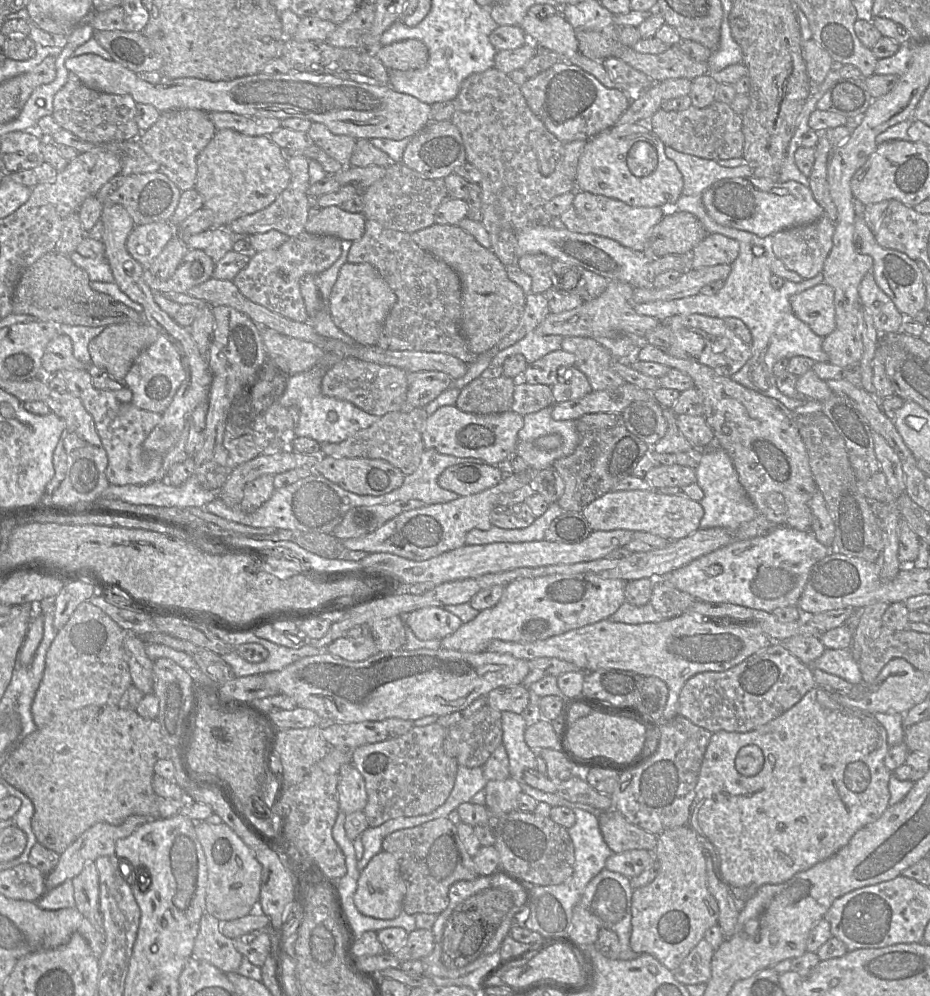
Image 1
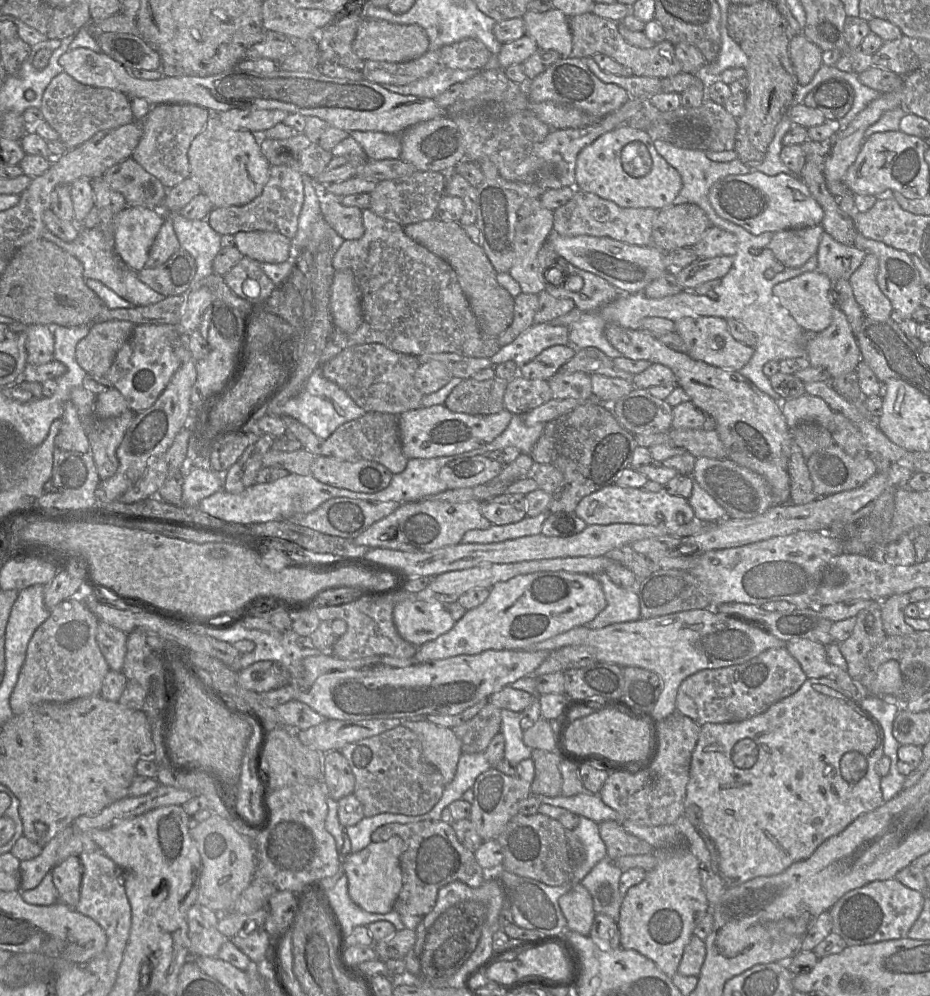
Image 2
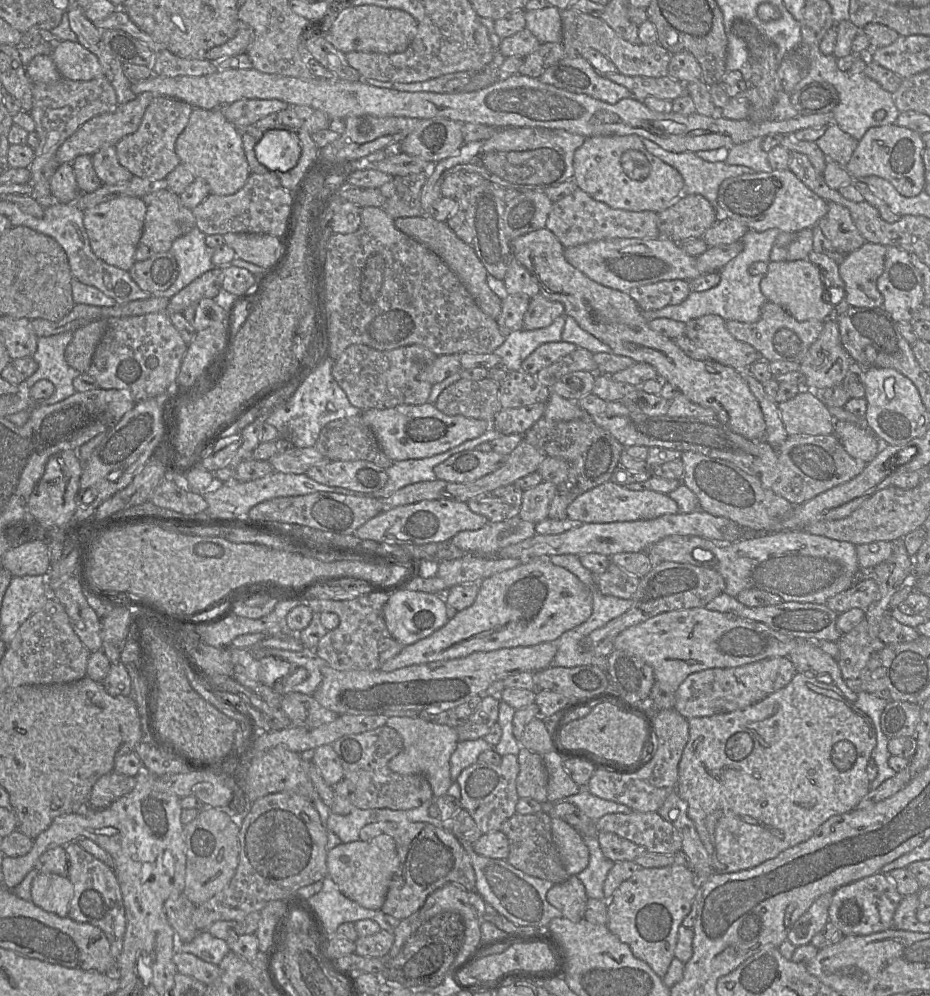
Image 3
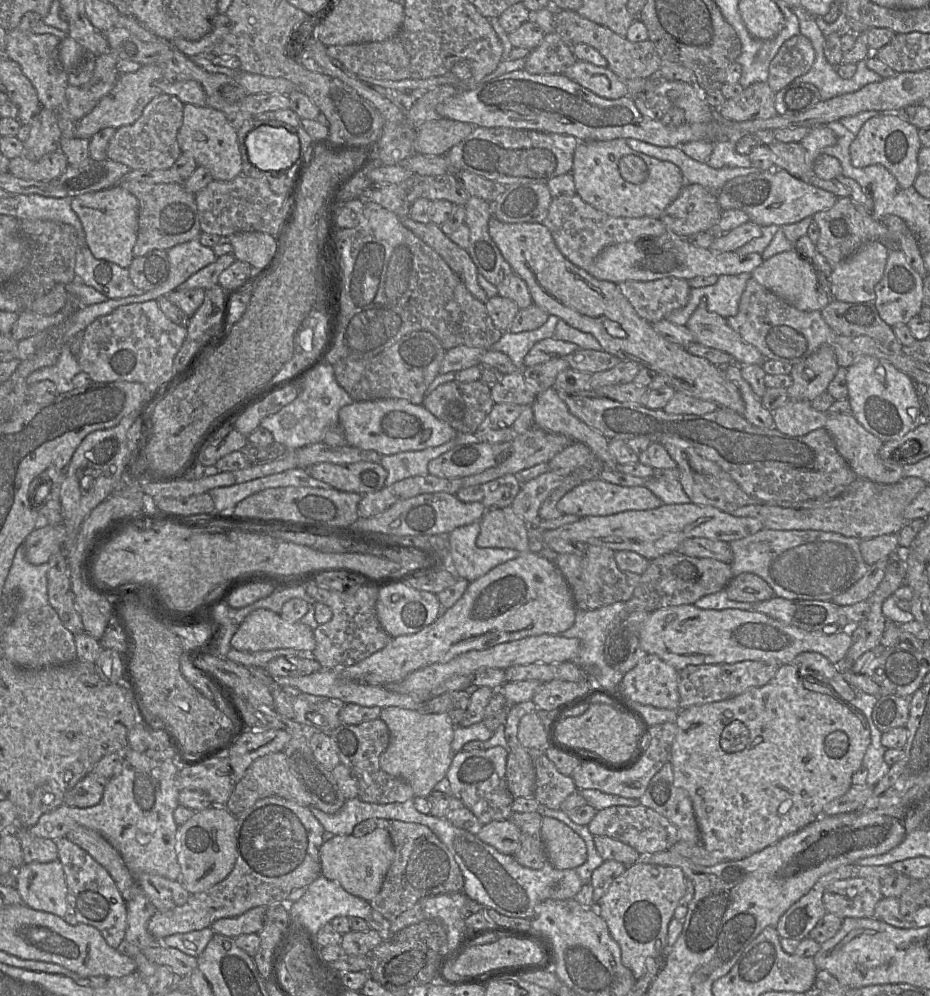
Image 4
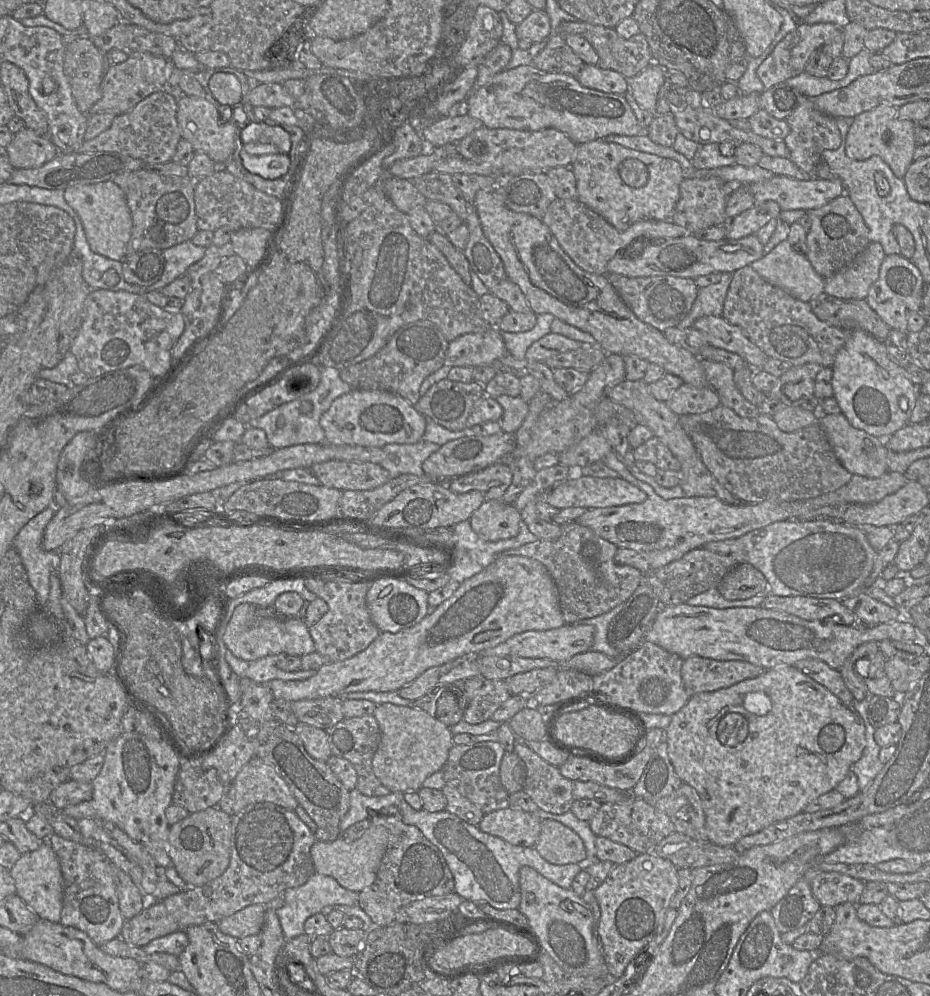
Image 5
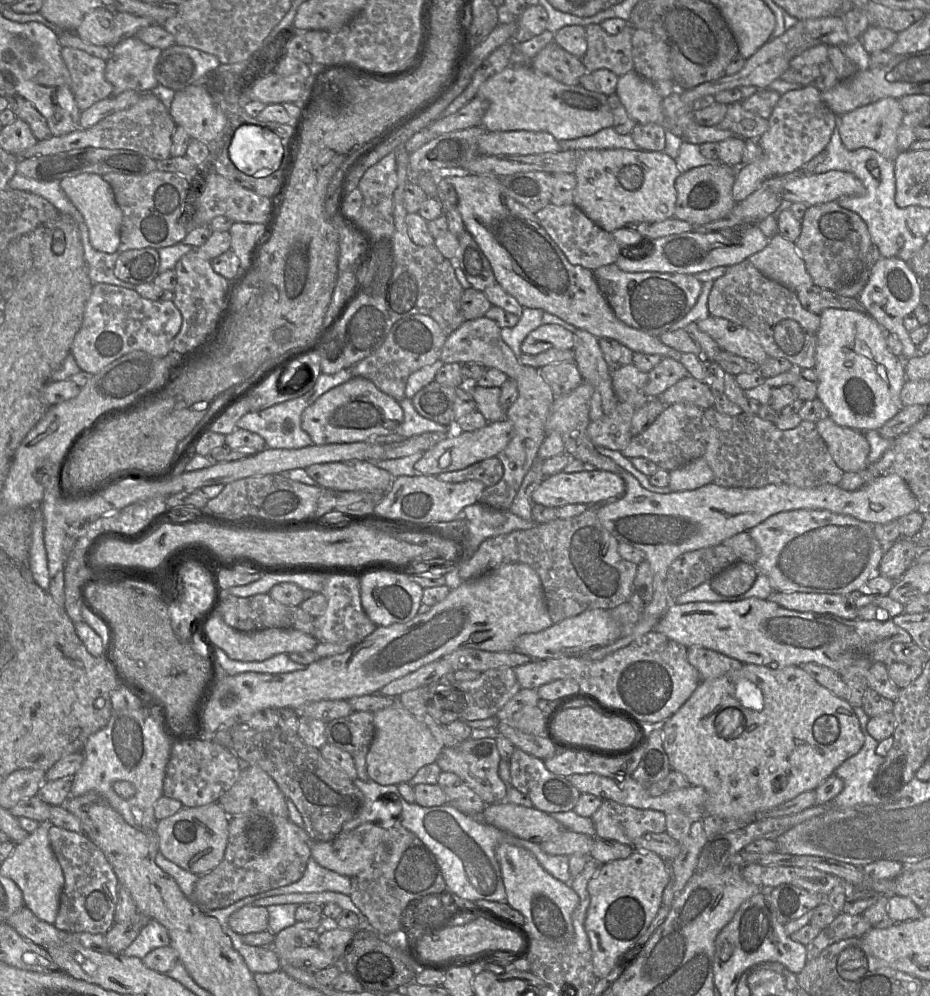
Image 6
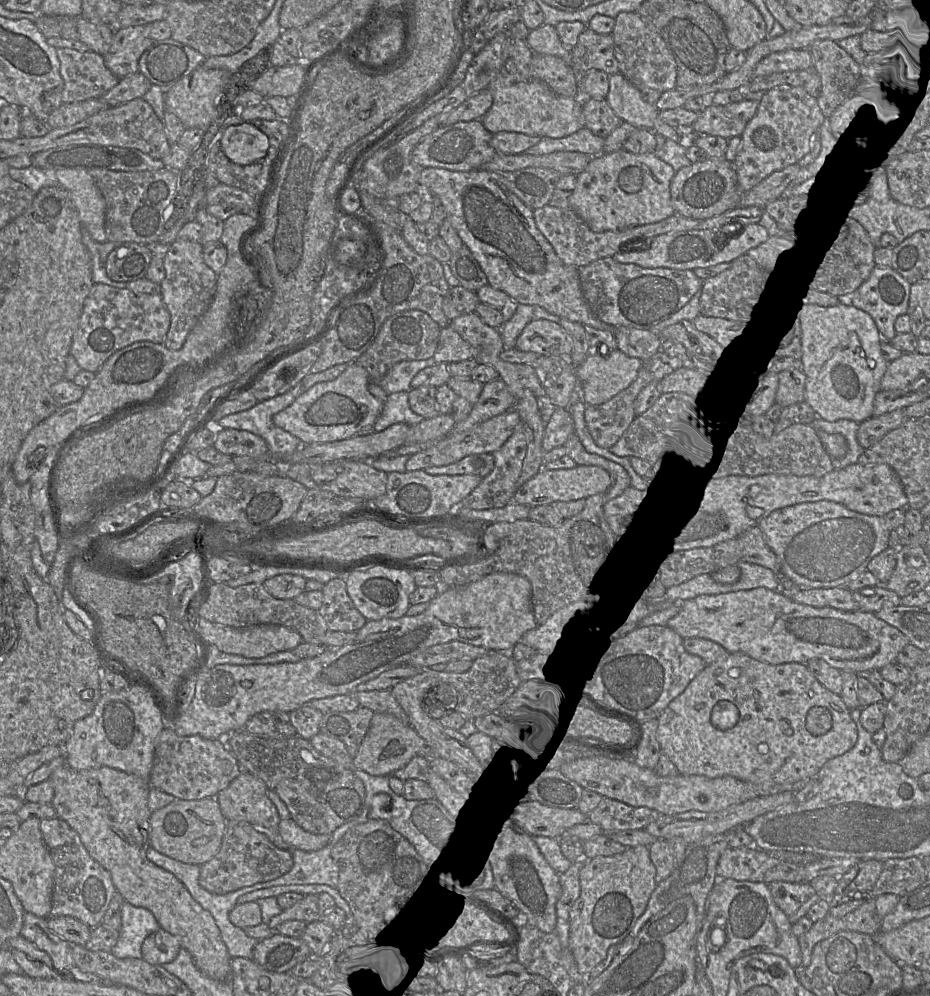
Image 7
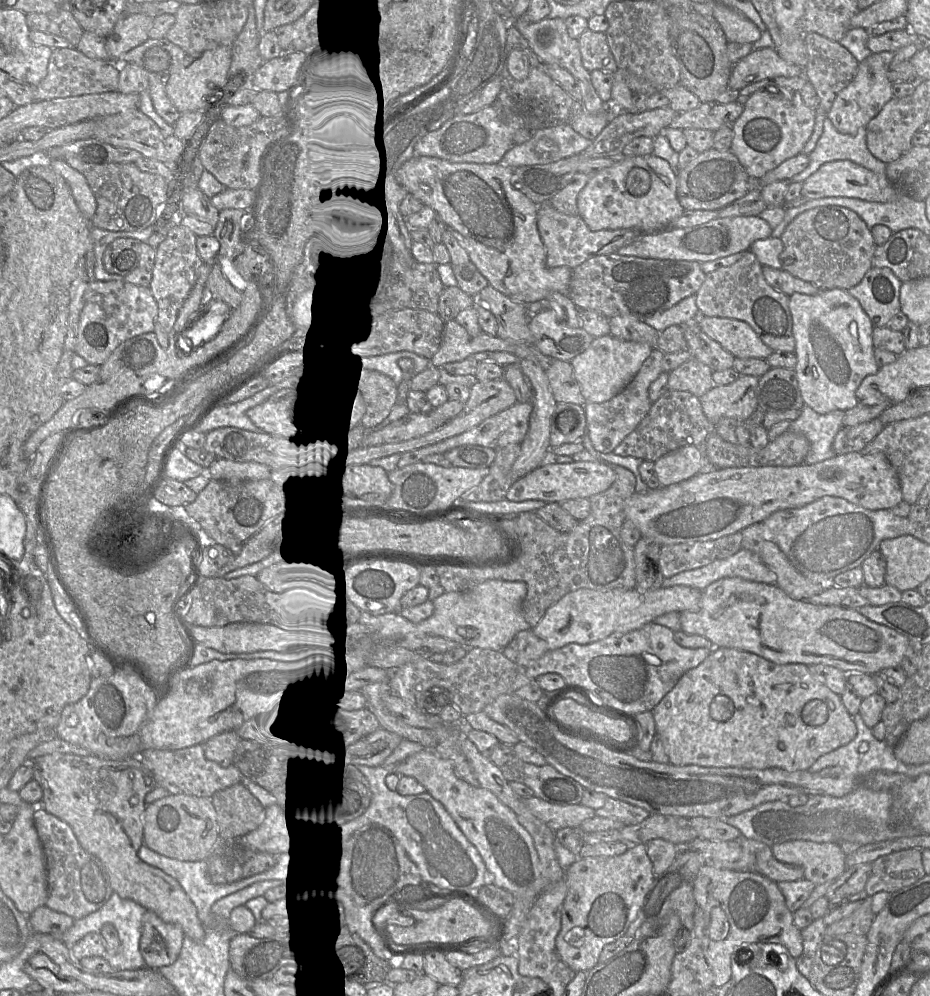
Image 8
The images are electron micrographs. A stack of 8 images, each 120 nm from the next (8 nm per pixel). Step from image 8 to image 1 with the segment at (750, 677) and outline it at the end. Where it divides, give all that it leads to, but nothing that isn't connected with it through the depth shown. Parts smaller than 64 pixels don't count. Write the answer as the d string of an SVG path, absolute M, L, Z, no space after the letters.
M819 686L808 691L789 710L757 729L744 733L722 730L712 734L701 764L688 825L708 846L718 878L726 884L741 907L761 886L786 882L795 874L832 857L848 844L858 830L882 816L889 807L889 779L893 772L889 771L884 764L888 750L887 732L872 713L839 704L829 691Z

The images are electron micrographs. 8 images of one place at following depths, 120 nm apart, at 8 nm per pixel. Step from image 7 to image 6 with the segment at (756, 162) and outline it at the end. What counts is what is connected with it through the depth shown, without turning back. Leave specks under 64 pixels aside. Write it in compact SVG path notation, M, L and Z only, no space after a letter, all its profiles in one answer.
M806 85L782 94L768 118L767 131L757 139L762 155L754 162L740 165L732 187L735 203L755 192L768 178L801 170L828 145L837 125L837 115L822 101L821 92L814 85Z

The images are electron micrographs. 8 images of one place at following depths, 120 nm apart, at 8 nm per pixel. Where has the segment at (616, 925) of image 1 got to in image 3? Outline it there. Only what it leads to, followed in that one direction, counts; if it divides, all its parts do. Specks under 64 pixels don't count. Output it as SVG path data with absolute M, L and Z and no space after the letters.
M582 836L589 849L589 864L576 876L584 884L588 898L605 900L604 882L615 862L603 854L597 836Z

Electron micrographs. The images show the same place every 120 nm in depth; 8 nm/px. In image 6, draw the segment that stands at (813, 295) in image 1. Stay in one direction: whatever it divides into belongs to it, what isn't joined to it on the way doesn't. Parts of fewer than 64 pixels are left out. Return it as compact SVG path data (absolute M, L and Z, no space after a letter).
M779 234L769 238L766 247L748 260L764 276L794 292L814 285L795 243Z

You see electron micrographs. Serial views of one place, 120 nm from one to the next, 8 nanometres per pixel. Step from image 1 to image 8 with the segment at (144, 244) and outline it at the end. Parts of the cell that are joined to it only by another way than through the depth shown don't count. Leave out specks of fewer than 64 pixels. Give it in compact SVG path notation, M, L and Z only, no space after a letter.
M51 160L50 167L66 180L80 212L91 221L97 209L97 202L87 179L64 160Z

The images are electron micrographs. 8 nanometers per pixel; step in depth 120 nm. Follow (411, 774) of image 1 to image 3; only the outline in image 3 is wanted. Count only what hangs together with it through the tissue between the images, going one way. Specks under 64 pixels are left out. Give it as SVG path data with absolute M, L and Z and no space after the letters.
M386 725L359 734L345 735L332 743L338 755L344 778L354 787L354 805L358 809L410 810L433 797L431 786L420 774L401 775L391 771L389 761L403 750L403 739Z

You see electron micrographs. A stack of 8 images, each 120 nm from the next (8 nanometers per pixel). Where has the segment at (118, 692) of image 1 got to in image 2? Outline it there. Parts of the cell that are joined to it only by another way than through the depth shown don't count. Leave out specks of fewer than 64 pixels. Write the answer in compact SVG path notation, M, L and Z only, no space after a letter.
M85 594L71 597L56 605L49 617L36 629L26 651L25 662L10 697L14 715L19 715L41 702L68 702L79 698L100 695L105 676L110 668L97 642L98 618L85 603Z

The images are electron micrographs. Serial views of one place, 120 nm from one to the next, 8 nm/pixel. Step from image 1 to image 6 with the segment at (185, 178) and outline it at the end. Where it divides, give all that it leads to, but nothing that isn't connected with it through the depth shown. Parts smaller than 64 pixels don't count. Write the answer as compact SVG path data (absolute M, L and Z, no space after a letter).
M151 92L141 94L139 100L132 106L115 112L90 128L77 130L63 135L50 136L22 153L20 159L53 155L73 149L95 147L106 149L131 150L148 156L156 161L171 157L172 134L176 123L169 110Z

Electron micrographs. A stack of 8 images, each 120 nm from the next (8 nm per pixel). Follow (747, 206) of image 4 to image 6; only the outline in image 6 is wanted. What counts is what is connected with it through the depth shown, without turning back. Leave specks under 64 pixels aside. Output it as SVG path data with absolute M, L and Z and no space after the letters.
M831 170L824 173L803 174L789 181L782 190L782 199L803 203L807 207L836 201L841 196L863 196L865 187L853 174Z

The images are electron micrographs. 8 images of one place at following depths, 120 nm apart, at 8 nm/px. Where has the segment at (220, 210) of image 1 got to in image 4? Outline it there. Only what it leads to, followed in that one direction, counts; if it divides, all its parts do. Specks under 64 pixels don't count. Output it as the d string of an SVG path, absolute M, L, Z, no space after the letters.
M184 104L177 142L181 152L191 156L198 166L207 168L213 179L228 181L241 174L242 158L237 132L221 111L209 106Z

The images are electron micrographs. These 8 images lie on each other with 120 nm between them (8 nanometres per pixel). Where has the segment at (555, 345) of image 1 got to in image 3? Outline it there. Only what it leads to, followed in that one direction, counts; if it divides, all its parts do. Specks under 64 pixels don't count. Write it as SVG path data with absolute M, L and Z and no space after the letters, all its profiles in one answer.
M566 315L557 317L553 323L545 328L533 329L533 330L518 330L514 331L505 337L504 342L496 348L493 353L501 358L501 362L509 369L509 371L521 370L522 362L540 345L549 342L562 341L562 332L565 325Z

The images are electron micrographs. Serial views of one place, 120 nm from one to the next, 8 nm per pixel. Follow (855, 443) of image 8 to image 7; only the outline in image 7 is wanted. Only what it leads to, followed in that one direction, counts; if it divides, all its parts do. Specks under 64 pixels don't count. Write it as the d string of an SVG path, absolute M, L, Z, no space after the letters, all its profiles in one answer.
M898 409L881 416L873 416L861 423L857 431L857 441L868 449L878 443L888 432L901 426L907 417L903 409Z

